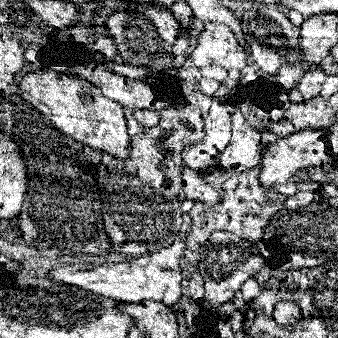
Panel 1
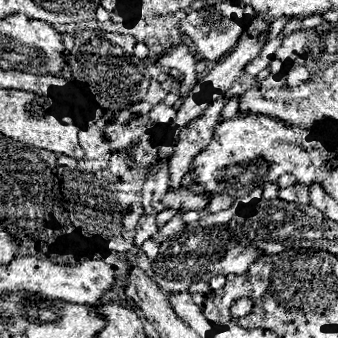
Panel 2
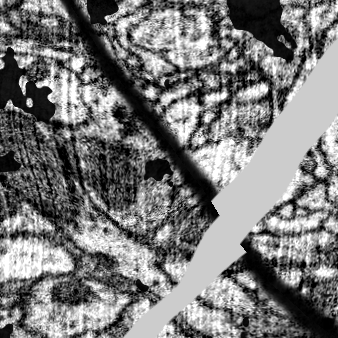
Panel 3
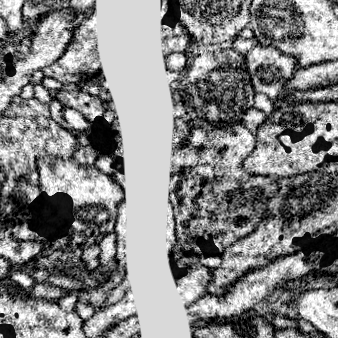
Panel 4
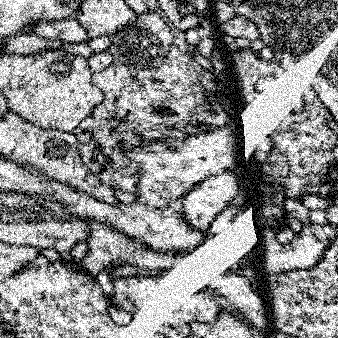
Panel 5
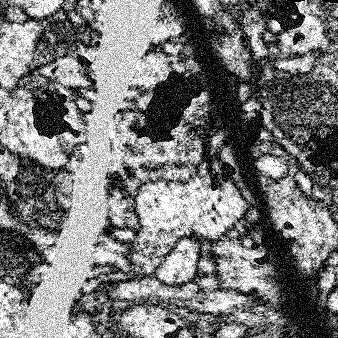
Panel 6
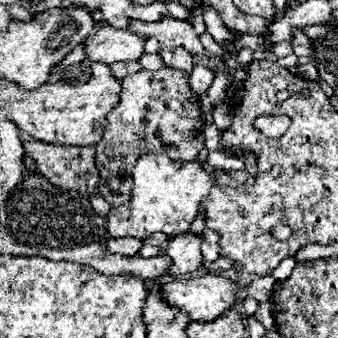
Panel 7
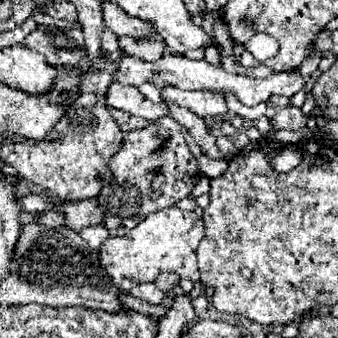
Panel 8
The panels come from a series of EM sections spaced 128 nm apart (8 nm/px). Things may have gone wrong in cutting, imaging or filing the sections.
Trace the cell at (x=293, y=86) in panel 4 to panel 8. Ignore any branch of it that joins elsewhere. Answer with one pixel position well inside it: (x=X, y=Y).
(x=128, y=99)

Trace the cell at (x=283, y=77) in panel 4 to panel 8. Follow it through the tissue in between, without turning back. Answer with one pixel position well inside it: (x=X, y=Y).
(x=204, y=103)

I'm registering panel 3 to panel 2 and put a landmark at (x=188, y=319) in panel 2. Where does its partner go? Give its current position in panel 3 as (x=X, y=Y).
(x=237, y=302)

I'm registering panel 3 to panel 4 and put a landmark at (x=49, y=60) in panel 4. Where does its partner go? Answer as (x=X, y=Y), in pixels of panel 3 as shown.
(x=213, y=36)

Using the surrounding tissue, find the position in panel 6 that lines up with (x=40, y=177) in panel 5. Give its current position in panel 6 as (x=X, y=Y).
(x=9, y=214)

